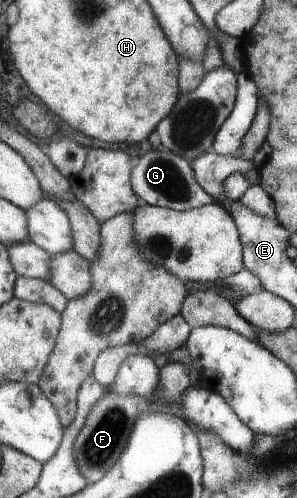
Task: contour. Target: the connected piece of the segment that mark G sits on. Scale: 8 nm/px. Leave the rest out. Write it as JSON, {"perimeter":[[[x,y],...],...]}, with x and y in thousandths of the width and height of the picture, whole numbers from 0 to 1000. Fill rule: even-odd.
{"perimeter":[[[519,297],[455,321],[451,337],[438,347],[438,365],[448,386],[475,400],[475,408],[589,424],[623,424],[724,404],[714,392],[673,373],[657,355],[653,337],[643,337],[630,319],[606,311],[586,309],[579,303],[539,305]]]}

